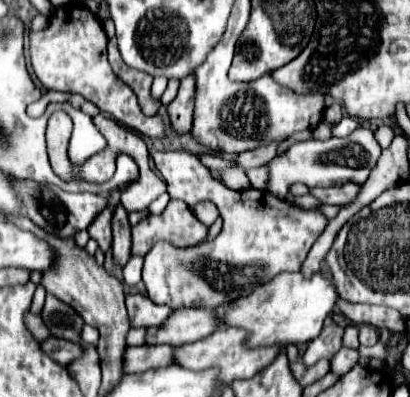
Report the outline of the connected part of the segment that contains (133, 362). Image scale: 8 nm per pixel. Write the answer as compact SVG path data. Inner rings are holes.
M141 345L127 347L127 373L149 371L155 367L167 367L175 363L173 345Z

